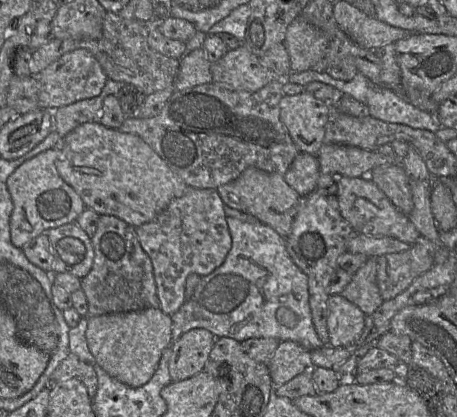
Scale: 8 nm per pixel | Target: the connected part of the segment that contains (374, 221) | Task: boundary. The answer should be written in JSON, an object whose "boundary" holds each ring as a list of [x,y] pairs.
{"boundary":[[[321,173],[317,189],[330,189],[332,186],[337,188],[336,199],[340,214],[356,233],[373,237],[394,238],[411,245],[419,240],[420,233],[409,216],[400,211],[367,177],[351,178]]]}

